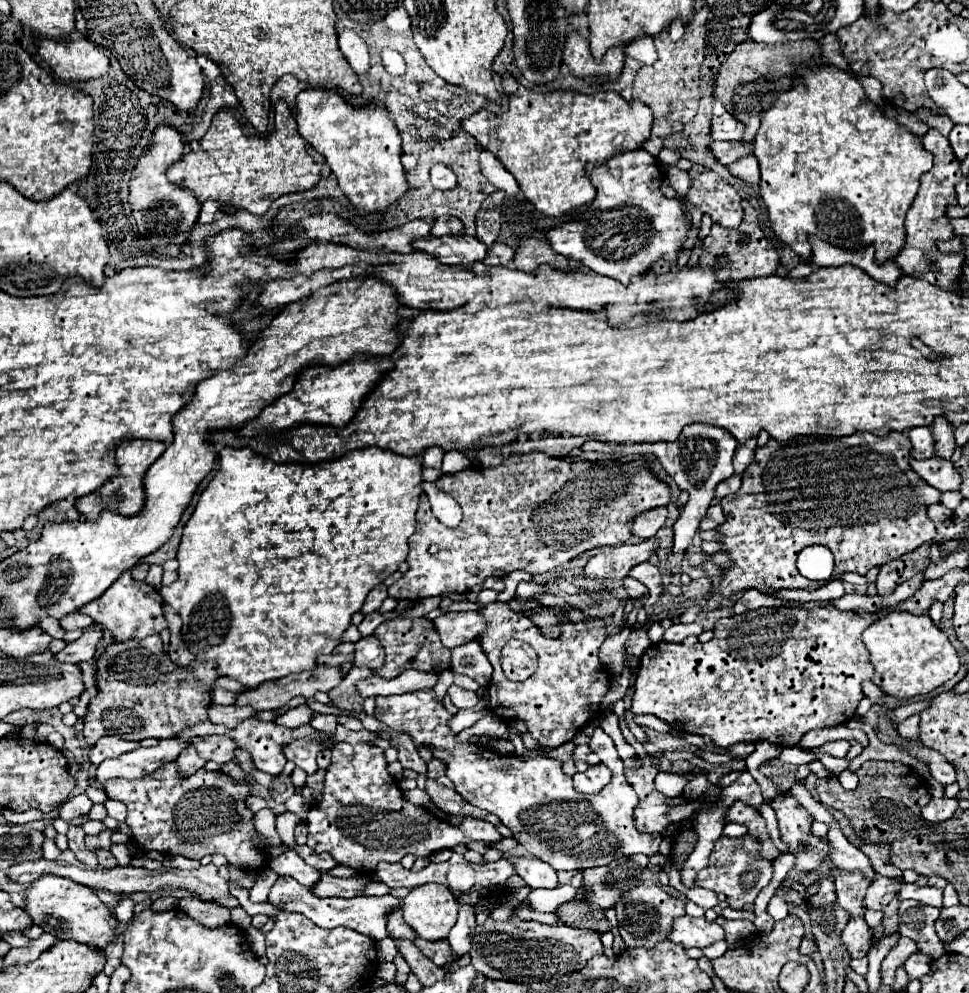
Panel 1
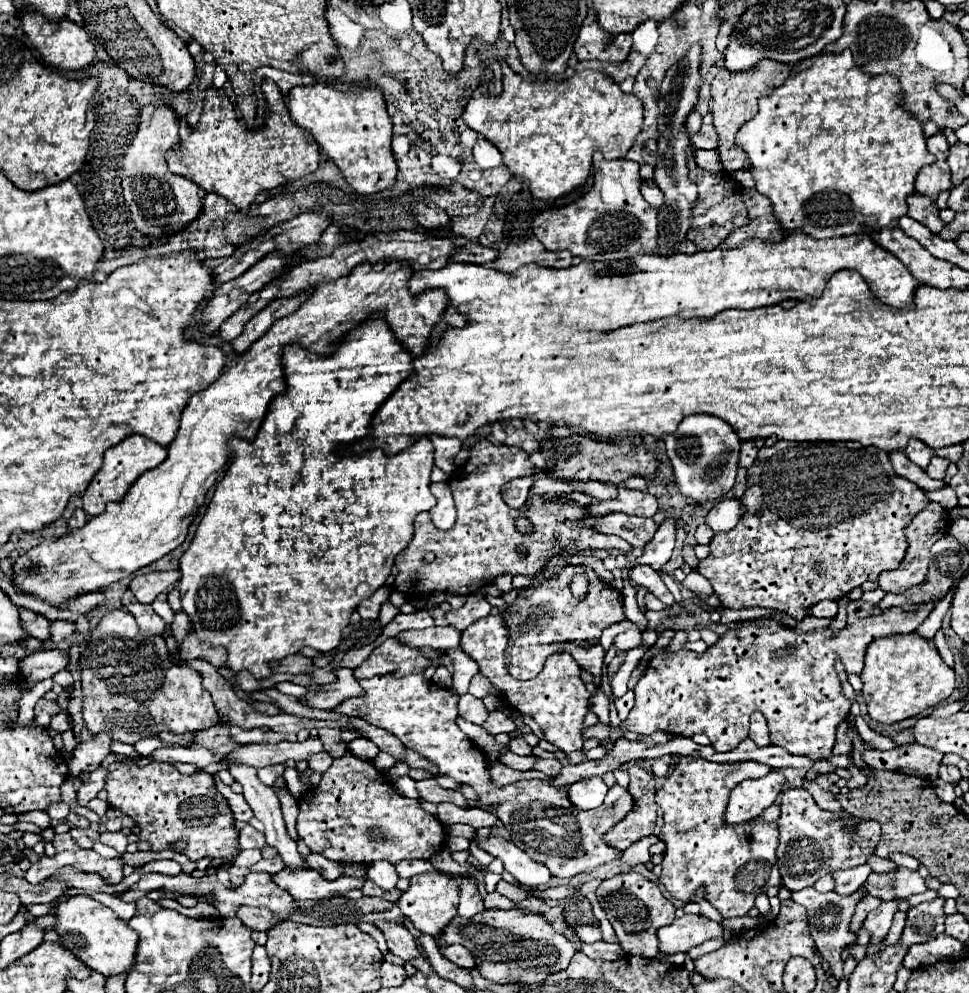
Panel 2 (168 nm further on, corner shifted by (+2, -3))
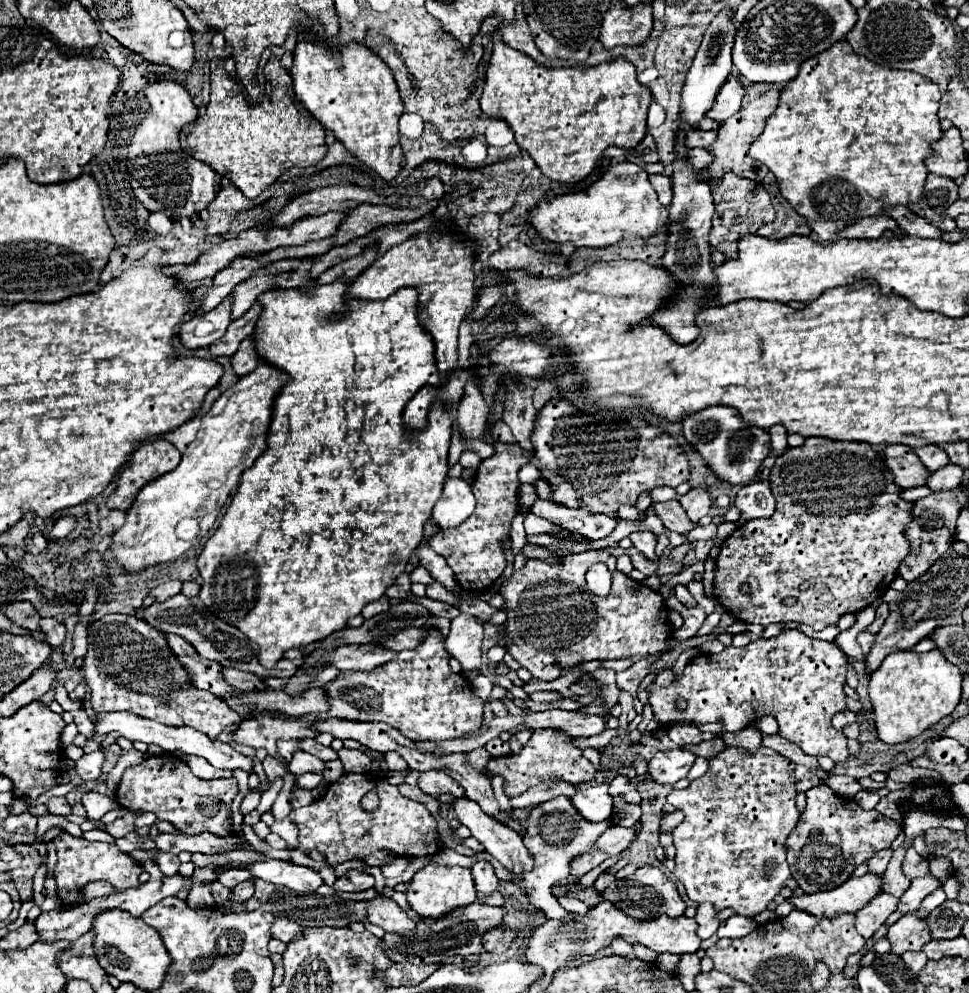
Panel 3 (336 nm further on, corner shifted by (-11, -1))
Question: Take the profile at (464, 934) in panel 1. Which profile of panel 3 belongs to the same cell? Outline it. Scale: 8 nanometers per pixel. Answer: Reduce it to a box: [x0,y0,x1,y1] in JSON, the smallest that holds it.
[471,861,499,893]

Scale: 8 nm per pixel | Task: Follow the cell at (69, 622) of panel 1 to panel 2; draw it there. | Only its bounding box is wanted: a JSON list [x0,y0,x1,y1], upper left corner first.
[50,621,76,643]

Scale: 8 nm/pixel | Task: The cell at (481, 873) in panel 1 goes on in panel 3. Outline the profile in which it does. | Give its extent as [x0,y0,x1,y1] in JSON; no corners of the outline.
[381,857,407,877]

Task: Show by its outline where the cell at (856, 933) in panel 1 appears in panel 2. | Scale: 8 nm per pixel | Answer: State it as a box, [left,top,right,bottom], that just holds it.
[862,901,898,945]

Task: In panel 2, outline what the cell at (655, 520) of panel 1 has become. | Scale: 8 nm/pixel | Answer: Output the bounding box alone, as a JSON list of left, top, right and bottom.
[586,513,656,547]

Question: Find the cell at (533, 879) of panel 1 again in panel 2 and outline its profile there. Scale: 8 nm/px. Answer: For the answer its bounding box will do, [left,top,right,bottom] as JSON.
[480,837,550,889]

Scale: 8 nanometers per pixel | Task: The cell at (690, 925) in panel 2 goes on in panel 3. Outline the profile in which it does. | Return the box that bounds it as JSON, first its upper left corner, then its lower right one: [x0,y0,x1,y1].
[525,901,701,977]

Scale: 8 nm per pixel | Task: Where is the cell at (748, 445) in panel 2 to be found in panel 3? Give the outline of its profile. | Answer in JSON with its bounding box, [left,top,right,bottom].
[769,425,789,455]

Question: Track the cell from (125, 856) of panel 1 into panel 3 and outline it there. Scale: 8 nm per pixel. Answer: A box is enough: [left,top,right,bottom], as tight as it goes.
[105,813,135,837]

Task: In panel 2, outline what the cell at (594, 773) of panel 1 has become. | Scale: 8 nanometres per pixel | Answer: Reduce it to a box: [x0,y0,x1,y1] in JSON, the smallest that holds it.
[568,777,608,809]

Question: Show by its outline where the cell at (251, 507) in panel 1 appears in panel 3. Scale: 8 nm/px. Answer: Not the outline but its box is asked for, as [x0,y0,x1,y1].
[197,279,451,667]

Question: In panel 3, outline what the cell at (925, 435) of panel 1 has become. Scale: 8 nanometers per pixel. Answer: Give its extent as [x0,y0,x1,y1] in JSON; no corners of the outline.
[915,445,949,473]

